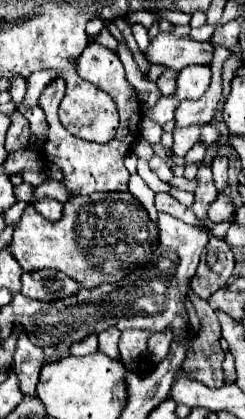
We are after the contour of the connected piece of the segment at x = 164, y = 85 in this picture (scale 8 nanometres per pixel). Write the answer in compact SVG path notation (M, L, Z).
M167 68L158 78L156 84L158 89L162 91L162 95L172 95L174 93L174 81L176 81L178 73L170 68Z

